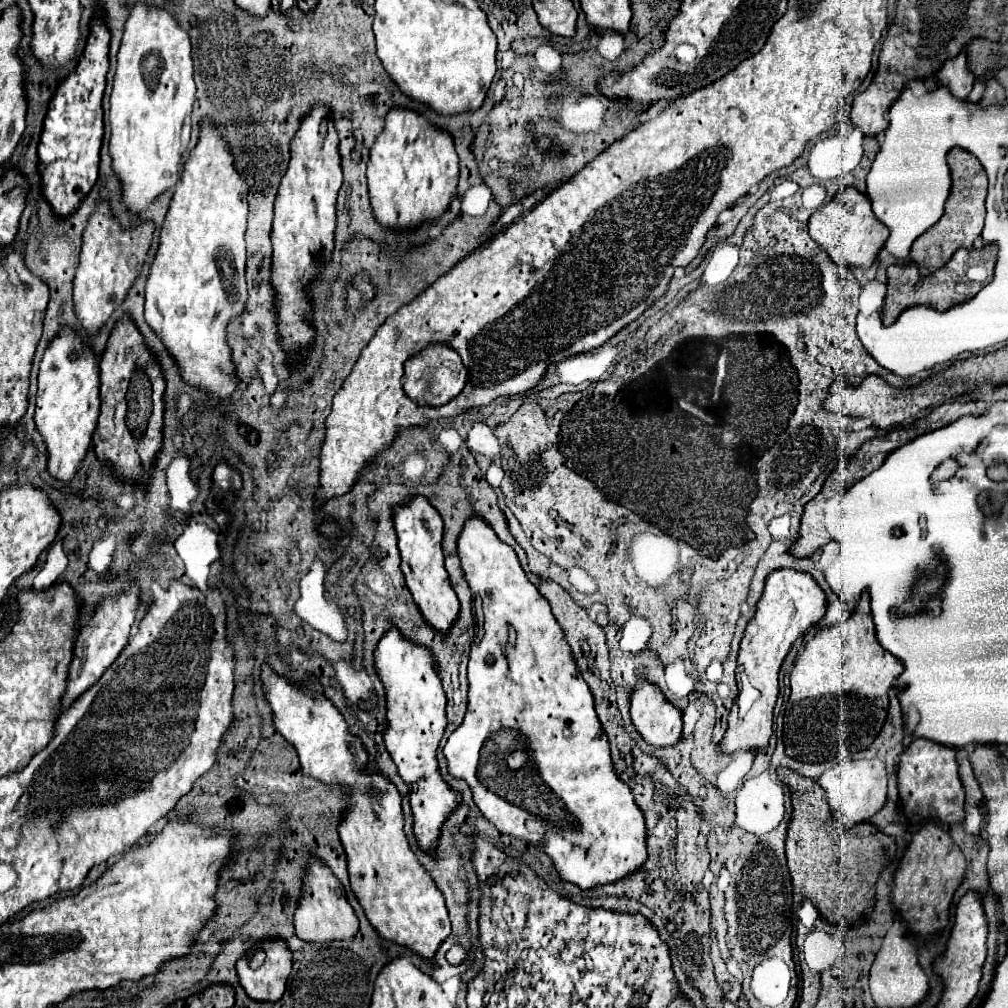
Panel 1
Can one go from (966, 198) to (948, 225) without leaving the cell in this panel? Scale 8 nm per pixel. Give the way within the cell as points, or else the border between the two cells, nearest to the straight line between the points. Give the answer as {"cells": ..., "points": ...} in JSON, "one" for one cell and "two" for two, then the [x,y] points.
{"cells":"one","points":[[958,213]]}

